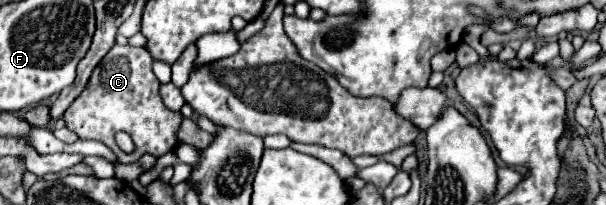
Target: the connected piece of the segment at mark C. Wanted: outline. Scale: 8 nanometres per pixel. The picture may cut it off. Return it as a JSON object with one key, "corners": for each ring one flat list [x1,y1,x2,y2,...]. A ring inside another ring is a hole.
{"corners":[[114,44,104,60,94,68,88,88,72,102,64,114,64,120,66,126,78,134,78,138,100,140,116,152,122,164,132,164,142,154,154,154,158,158,176,150,182,114,164,106,160,96,160,82,152,72,152,56,148,56,148,50,130,44],[120,130,132,136,136,146,132,154,126,154,118,148,114,134]]}

